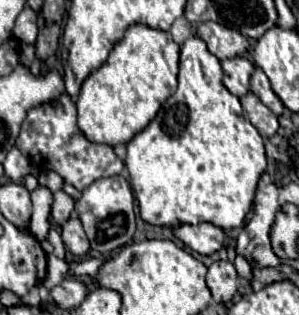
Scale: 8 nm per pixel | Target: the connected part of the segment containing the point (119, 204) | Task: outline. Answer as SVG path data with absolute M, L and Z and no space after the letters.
M118 174L114 178L100 178L92 182L84 192L82 198L76 202L78 218L86 230L86 236L96 252L112 252L120 246L132 244L132 236L136 230L134 218L134 198L126 174Z

